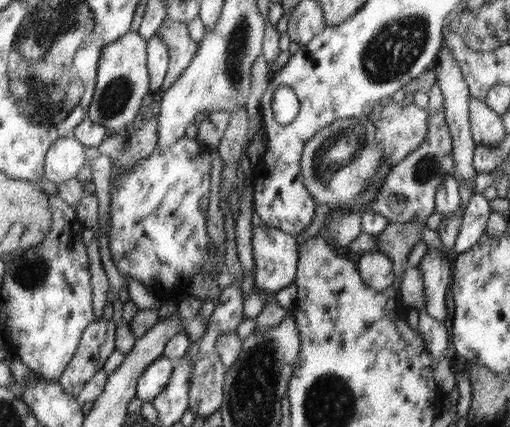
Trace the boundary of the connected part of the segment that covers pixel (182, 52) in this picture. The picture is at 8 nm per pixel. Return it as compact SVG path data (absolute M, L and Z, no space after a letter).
M171 21L171 27L162 23L155 34L169 48L169 70L163 89L170 88L178 77L190 66L197 55L198 44L190 38L186 23Z

